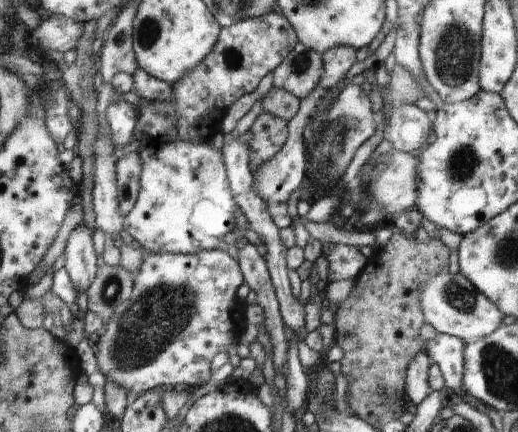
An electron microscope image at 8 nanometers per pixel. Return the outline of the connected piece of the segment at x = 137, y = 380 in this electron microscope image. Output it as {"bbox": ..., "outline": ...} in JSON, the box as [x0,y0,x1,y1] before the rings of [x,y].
{"bbox":[94,240,246,403],"outline":[[[136,240],[128,246],[142,249],[144,265],[134,276],[132,293],[115,306],[104,333],[94,337],[98,348],[95,355],[97,365],[106,379],[125,388],[128,403],[145,391],[162,385],[185,387],[191,391],[197,389],[210,381],[212,359],[219,353],[228,353],[246,331],[244,301],[242,295],[238,295],[238,291],[242,291],[242,284],[246,283],[241,266],[223,246],[194,255],[148,252]]]}

